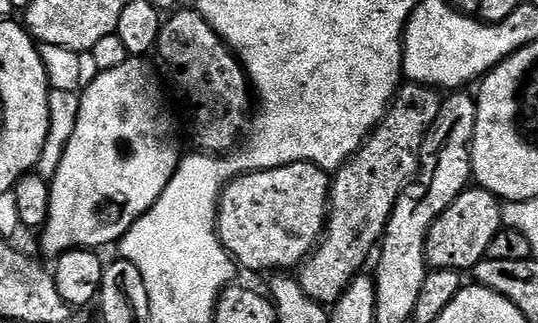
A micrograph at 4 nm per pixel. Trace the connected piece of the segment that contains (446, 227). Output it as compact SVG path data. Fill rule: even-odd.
M468 188L463 191L445 212L429 228L425 240L425 256L431 270L474 271L475 265L487 257L489 243L497 236L503 225L504 203L482 188Z

